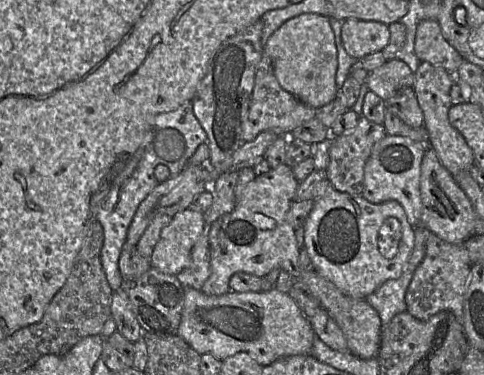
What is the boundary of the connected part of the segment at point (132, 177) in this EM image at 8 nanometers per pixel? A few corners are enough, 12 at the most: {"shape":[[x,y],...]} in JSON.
{"shape":[[192,101],[155,117],[115,176],[96,216],[101,263],[113,291],[135,213],[189,164],[207,134]]}

